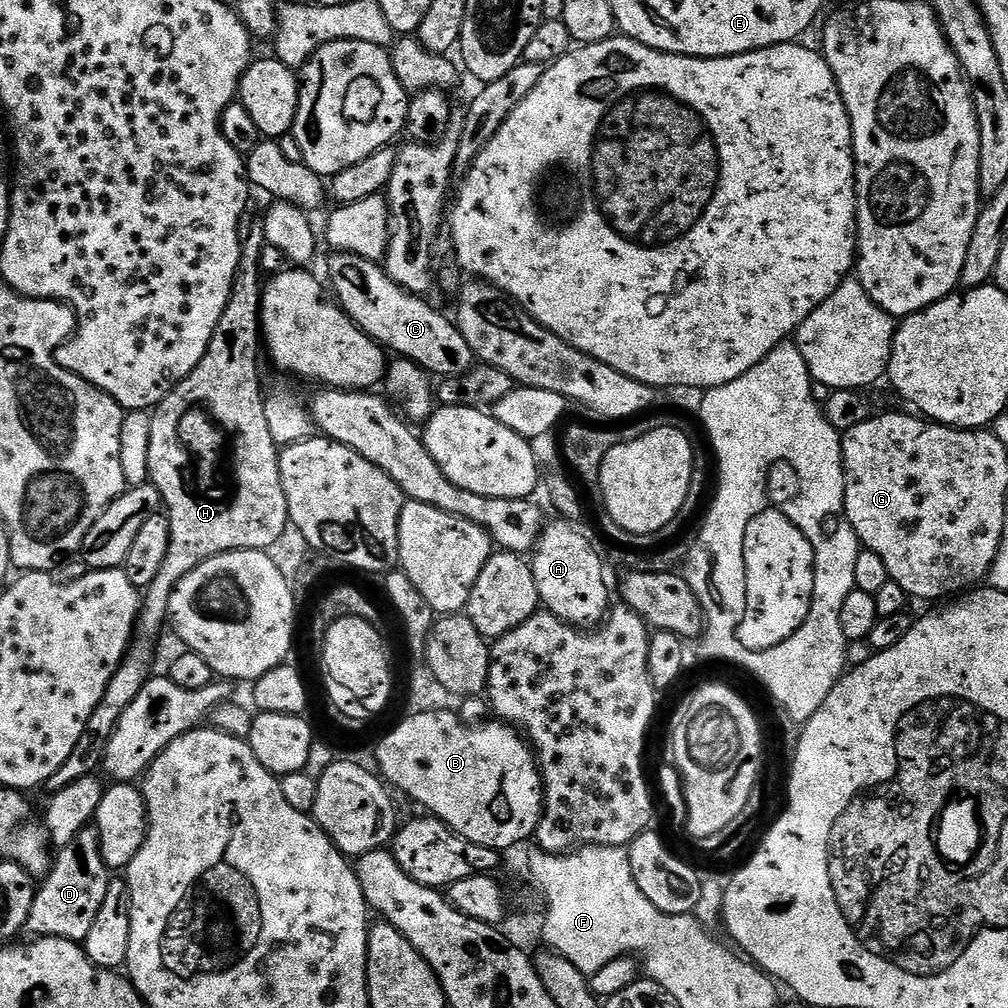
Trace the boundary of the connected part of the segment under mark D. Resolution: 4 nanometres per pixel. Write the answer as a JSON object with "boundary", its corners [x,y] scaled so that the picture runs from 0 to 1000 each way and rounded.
{"boundary":[[[85,820],[55,846],[51,861],[39,874],[27,924],[36,931],[53,929],[82,935],[85,927],[89,927],[89,919],[93,919],[93,910],[105,891],[108,872],[109,863],[99,846],[95,826],[90,820]]]}

